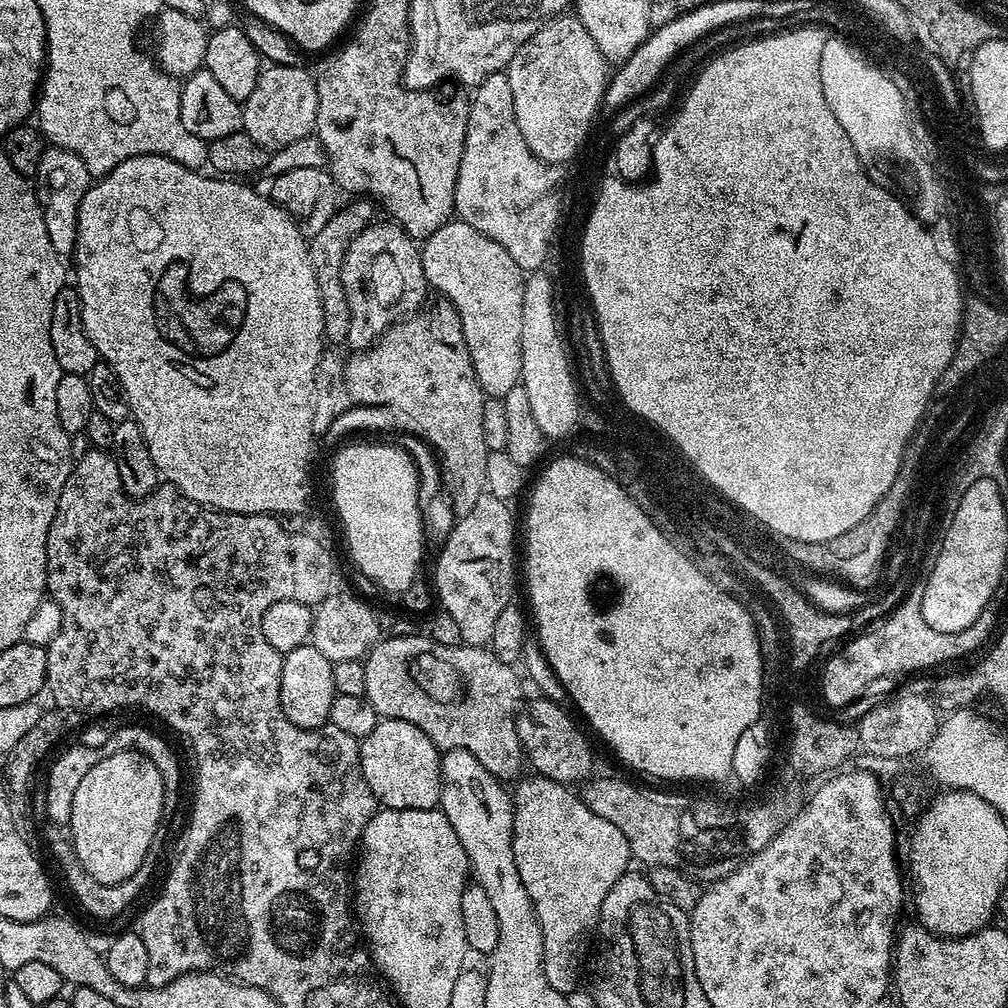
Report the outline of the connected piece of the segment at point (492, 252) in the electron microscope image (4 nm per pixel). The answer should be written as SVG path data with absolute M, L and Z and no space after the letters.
M453 218L442 225L434 234L430 234L420 248L420 261L424 277L428 279L433 289L437 288L440 294L452 301L452 307L460 316L462 334L466 338L466 346L470 350L472 365L476 371L476 380L480 384L485 397L502 398L508 391L514 390L516 384L521 383L522 370L522 290L526 274L486 234L474 230L465 220Z

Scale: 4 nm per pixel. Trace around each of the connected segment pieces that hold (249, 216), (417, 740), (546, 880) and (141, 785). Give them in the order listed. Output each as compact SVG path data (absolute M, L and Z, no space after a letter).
M135 156L134 158L126 158L126 162L120 162L108 175L101 176L95 182L89 183L78 210L78 234L76 235L76 250L74 253L74 261L76 260L76 281L74 281L74 287L76 293L80 296L82 326L84 327L86 338L90 338L90 342L94 342L97 357L114 370L114 374L124 391L131 419L136 421L138 430L142 430L142 438L146 438L146 450L150 450L150 458L154 458L154 466L157 473L167 483L174 485L183 496L198 502L202 507L213 508L219 512L262 514L263 516L300 514L305 511L304 507L308 504L308 467L312 464L312 434L314 434L313 397L317 391L315 382L312 380L312 369L316 363L316 354L320 340L320 304L317 300L315 280L312 278L314 266L308 257L308 240L300 233L300 228L296 225L296 219L283 206L269 198L265 193L264 197L262 193L255 192L248 185L251 183L245 182L240 178L225 178L219 174L203 176L204 174L203 171L187 168L165 156Z
M381 719L379 724L360 741L360 769L366 778L366 786L374 794L374 798L384 808L398 810L426 810L436 808L440 802L440 758L441 749L418 726L401 720Z
M539 774L523 780L519 781L520 797L514 800L514 862L542 926L546 982L554 990L572 994L580 980L588 943L593 943L600 922L602 902L629 871L628 843L618 826L598 818L569 785Z
M119 752L102 758L74 793L70 839L74 860L90 878L117 884L145 867L156 827L164 811L164 787L158 766L140 752Z

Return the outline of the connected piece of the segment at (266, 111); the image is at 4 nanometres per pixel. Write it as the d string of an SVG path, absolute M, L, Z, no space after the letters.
M272 64L261 71L258 86L254 86L250 98L242 102L244 109L244 126L242 131L250 134L258 146L269 150L277 150L288 146L303 136L313 135L316 119L318 118L318 90L316 89L317 77L311 76L306 69L296 64Z

